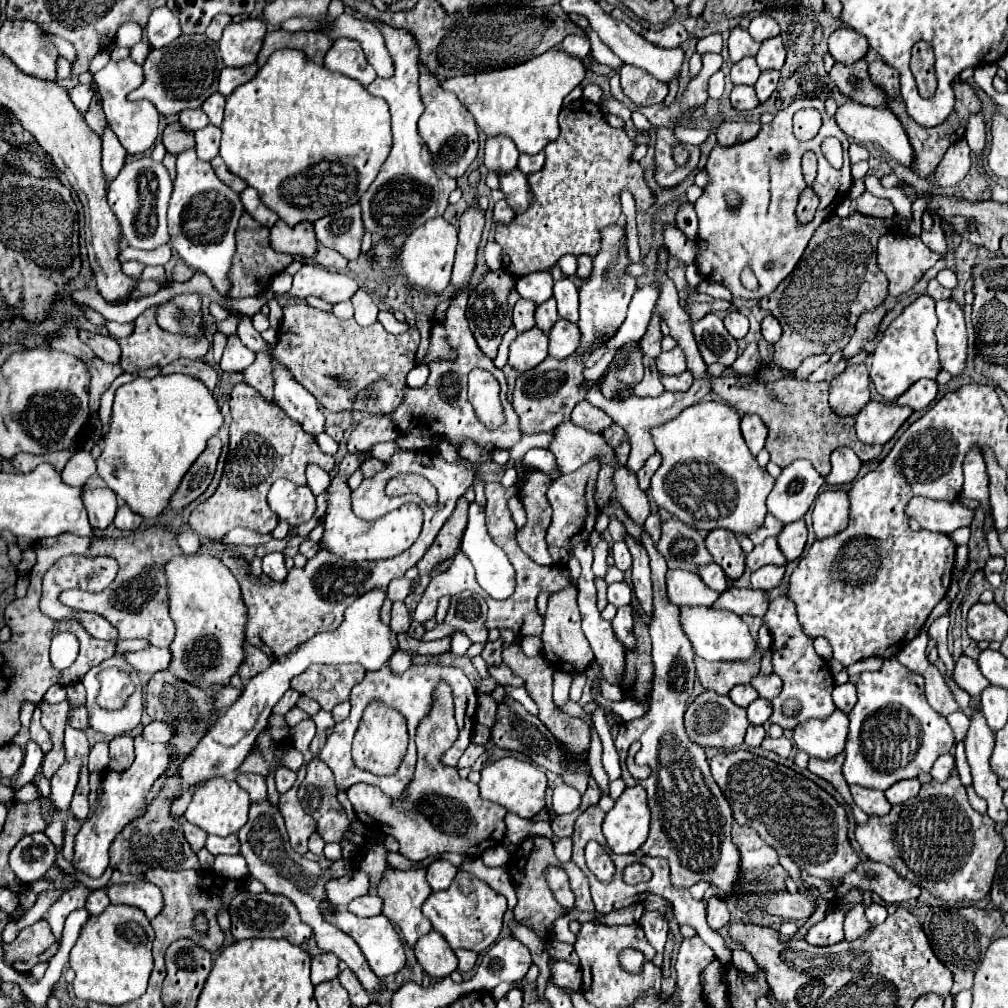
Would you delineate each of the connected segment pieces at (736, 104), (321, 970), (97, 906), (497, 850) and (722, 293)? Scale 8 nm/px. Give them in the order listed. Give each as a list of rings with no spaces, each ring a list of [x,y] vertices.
[[[736,85],[730,93],[730,101],[732,101],[732,107],[738,111],[748,111],[758,105],[754,87],[748,87],[748,85]]]
[[[320,953],[312,957],[312,983],[318,985],[322,981],[330,981],[332,977],[336,977],[338,971],[338,959],[332,953]]]
[[[94,889],[86,899],[86,909],[90,911],[90,915],[100,915],[104,907],[108,905],[110,905],[110,899],[108,899],[106,889]]]
[[[500,845],[494,847],[494,849],[488,849],[488,851],[482,855],[482,861],[484,861],[486,867],[502,867],[502,865],[508,863],[508,859],[510,859],[510,855],[508,855]]]
[[[704,279],[696,289],[702,291],[702,293],[706,293],[706,295],[710,295],[710,297],[714,297],[714,299],[724,299],[724,301],[732,299],[730,291],[722,283],[718,283],[718,281],[706,281]]]

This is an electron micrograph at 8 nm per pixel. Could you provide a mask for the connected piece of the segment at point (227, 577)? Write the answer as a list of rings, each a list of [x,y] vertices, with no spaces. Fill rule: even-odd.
[[[176,555],[162,565],[168,583],[170,617],[176,625],[176,637],[172,641],[172,667],[170,671],[202,689],[214,683],[226,685],[238,671],[244,659],[242,643],[246,639],[246,605],[242,603],[242,591],[232,571],[212,555]],[[198,643],[206,643],[206,649],[196,649]]]

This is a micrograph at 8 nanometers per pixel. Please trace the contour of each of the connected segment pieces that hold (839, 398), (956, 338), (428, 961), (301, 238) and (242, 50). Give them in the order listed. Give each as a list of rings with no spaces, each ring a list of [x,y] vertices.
[[[866,365],[846,367],[830,381],[830,407],[840,417],[856,417],[870,401]]]
[[[942,299],[936,303],[936,313],[940,321],[936,327],[936,339],[942,369],[950,371],[952,375],[958,375],[966,367],[968,347],[964,311],[954,299]]]
[[[430,931],[428,935],[420,937],[414,947],[414,953],[424,973],[434,979],[444,979],[458,967],[458,957],[448,947],[446,939],[436,935],[436,931]]]
[[[282,219],[270,229],[270,245],[278,253],[290,253],[296,257],[312,257],[316,253],[314,225],[304,221],[296,227],[288,227]]]
[[[246,19],[242,23],[226,25],[220,39],[220,53],[226,67],[244,67],[256,61],[266,35],[262,19]]]

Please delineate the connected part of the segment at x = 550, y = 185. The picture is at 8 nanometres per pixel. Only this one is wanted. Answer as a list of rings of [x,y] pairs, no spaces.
[[[578,99],[572,101],[568,107],[562,107],[560,111],[560,137],[556,143],[550,143],[546,153],[546,163],[538,173],[532,173],[528,177],[528,183],[534,193],[532,207],[516,217],[510,225],[498,225],[496,227],[496,243],[502,247],[502,265],[504,271],[510,275],[528,275],[534,271],[546,271],[542,265],[556,265],[560,257],[564,255],[590,255],[594,257],[600,249],[600,231],[608,225],[614,225],[622,213],[620,205],[620,193],[624,189],[632,191],[638,211],[648,211],[656,203],[656,193],[646,185],[642,177],[642,167],[632,159],[634,143],[628,139],[624,129],[614,129],[604,119],[598,105],[590,103],[590,113],[586,111],[586,101]]]

